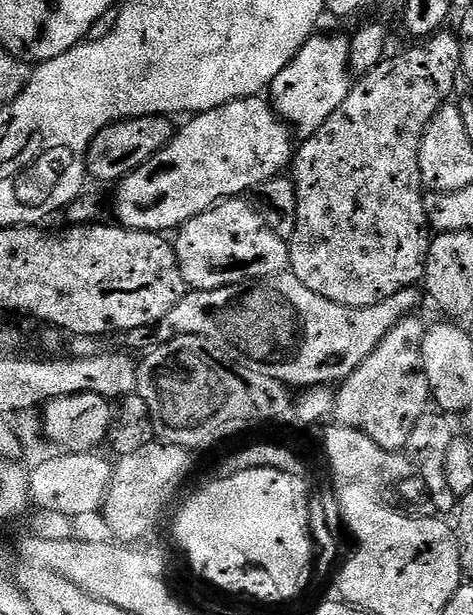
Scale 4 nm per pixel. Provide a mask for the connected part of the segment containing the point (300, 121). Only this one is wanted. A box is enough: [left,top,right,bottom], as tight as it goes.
[269,35,353,138]

